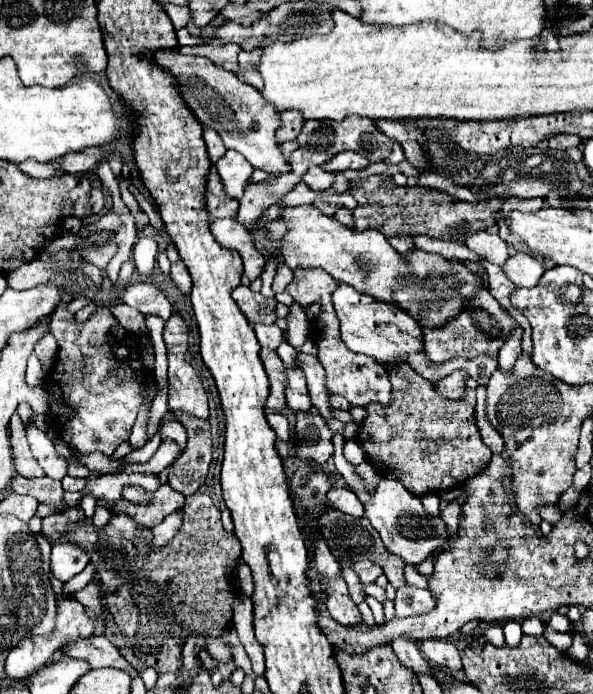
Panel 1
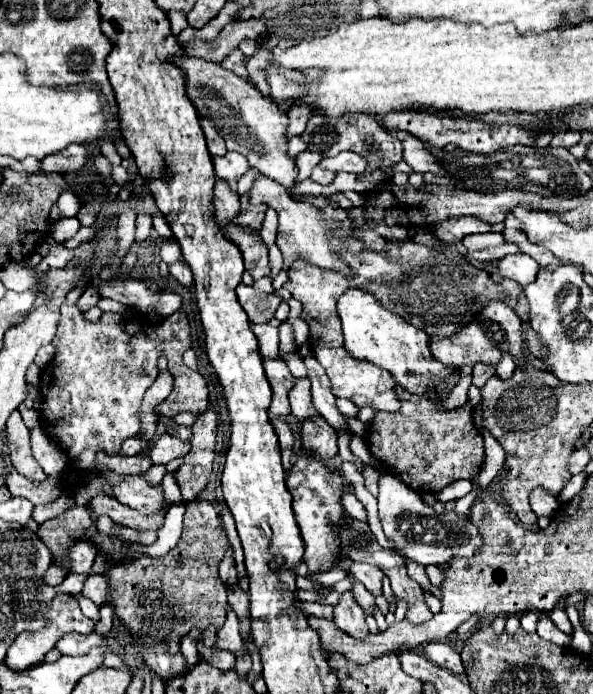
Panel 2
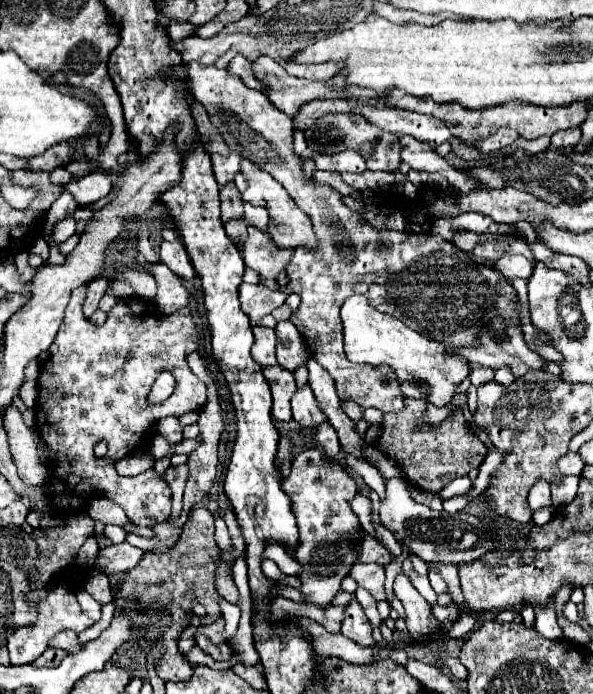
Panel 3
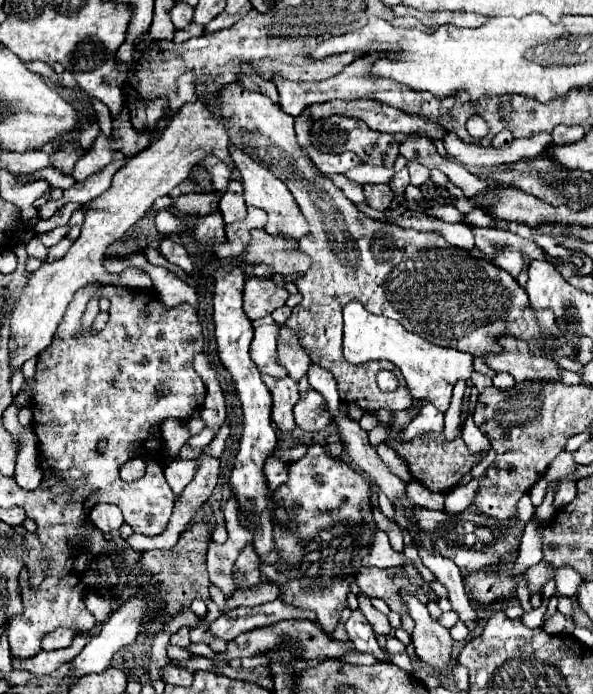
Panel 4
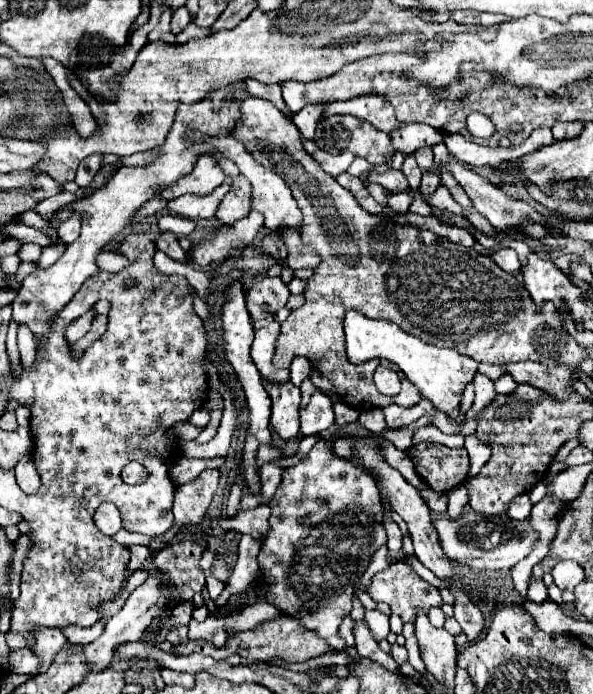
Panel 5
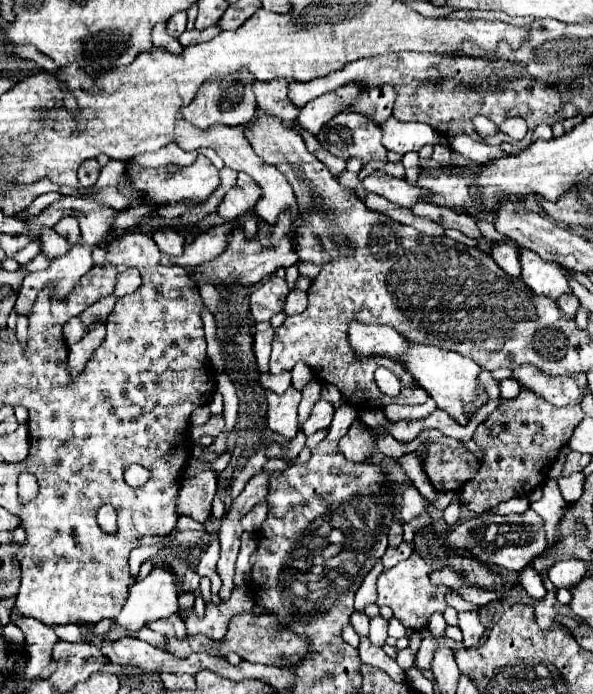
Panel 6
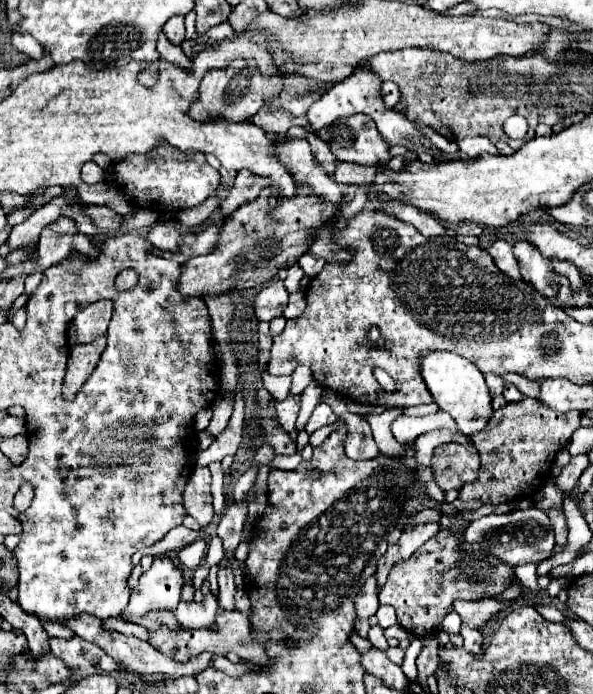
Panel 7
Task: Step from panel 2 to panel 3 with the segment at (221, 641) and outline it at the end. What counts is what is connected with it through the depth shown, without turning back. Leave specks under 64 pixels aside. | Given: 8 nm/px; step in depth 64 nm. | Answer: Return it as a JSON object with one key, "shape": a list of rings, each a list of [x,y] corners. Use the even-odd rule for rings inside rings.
{"shape":[[[224,598],[220,600],[220,610],[222,610],[222,616],[226,620],[226,632],[230,636],[236,634],[238,630],[238,620],[240,620],[240,608],[236,604],[228,604]]]}

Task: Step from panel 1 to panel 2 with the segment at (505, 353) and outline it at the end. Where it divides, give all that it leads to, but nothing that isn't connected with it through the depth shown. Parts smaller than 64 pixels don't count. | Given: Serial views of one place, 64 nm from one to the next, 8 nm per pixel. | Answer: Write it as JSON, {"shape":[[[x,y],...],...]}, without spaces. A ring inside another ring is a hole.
{"shape":[[[504,356],[504,360],[496,366],[496,376],[502,380],[508,380],[512,378],[512,374],[514,374],[514,360],[510,356]]]}

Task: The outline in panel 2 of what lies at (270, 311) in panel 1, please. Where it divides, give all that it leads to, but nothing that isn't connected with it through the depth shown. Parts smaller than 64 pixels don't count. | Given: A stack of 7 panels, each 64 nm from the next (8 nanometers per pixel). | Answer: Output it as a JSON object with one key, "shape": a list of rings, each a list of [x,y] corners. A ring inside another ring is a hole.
{"shape":[[[238,284],[236,294],[238,294],[238,300],[240,300],[242,308],[246,310],[250,322],[268,322],[282,302],[282,298],[276,292],[266,294],[262,290],[256,290],[254,286],[246,286],[246,284]]]}

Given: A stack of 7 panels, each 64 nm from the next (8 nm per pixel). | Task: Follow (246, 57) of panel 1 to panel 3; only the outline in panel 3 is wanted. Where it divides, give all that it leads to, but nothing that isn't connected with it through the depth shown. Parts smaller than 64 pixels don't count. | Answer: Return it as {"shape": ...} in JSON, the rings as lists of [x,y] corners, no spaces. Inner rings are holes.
{"shape":[[[260,56],[260,58],[252,64],[252,70],[254,70],[256,78],[262,80],[262,82],[268,86],[268,90],[270,90],[270,92],[268,92],[268,98],[276,104],[278,110],[282,110],[282,112],[288,114],[290,118],[294,118],[296,112],[298,112],[306,102],[312,102],[312,100],[318,100],[318,98],[330,98],[330,96],[334,96],[334,94],[336,94],[336,96],[342,96],[344,90],[352,92],[354,98],[376,98],[376,92],[372,92],[372,90],[368,90],[368,88],[358,88],[358,86],[352,86],[352,88],[350,88],[348,84],[344,84],[344,76],[342,76],[342,74],[338,74],[338,76],[334,76],[332,80],[326,80],[326,82],[312,82],[312,80],[288,76],[286,70],[284,70],[280,64],[272,62],[268,56]]]}

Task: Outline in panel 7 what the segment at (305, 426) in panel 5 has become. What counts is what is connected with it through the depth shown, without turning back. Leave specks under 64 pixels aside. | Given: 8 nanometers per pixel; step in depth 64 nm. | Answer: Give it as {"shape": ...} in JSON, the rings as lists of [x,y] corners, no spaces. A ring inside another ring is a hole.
{"shape":[[[318,404],[306,424],[306,430],[308,430],[308,434],[312,434],[314,430],[328,426],[328,424],[334,424],[334,422],[336,422],[336,414],[332,412],[332,408],[328,404]]]}

